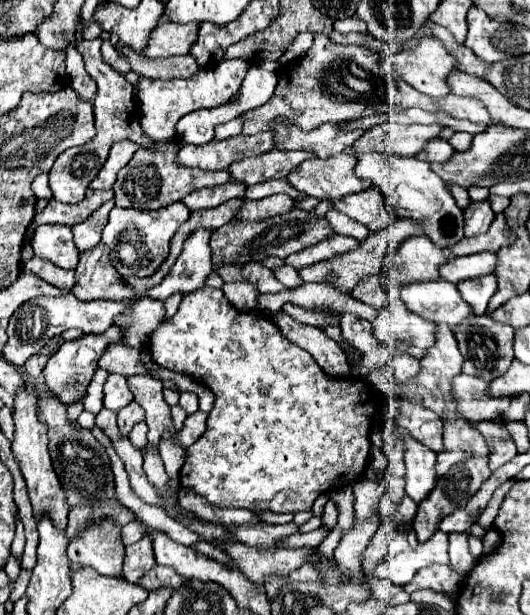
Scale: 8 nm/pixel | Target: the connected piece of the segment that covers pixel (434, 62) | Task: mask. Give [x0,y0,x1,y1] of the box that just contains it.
[384,39,454,97]

